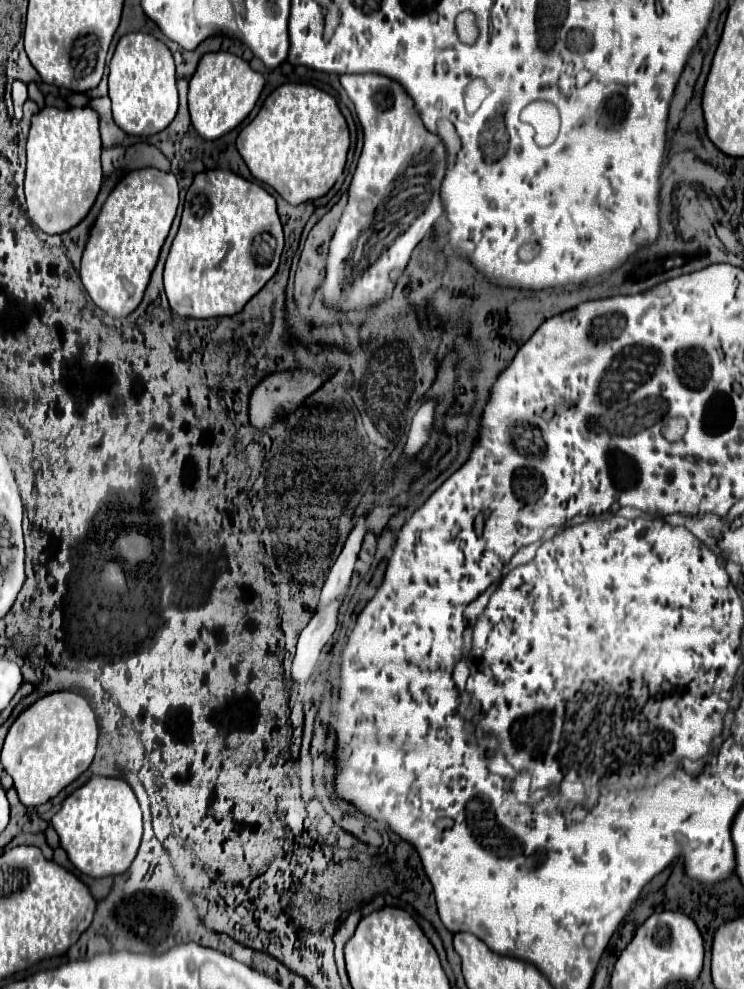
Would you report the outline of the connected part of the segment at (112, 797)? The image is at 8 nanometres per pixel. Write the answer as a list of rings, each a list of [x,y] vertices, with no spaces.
[[[93,776],[85,786],[65,798],[61,810],[51,818],[51,824],[69,860],[91,878],[125,872],[141,842],[141,808],[131,786],[123,778]]]

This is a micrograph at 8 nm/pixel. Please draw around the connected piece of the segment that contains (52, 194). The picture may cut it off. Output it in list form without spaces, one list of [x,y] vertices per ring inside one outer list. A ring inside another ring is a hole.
[[[43,108],[31,118],[27,138],[25,198],[29,220],[45,234],[63,234],[77,226],[97,200],[103,182],[99,118],[91,108]]]

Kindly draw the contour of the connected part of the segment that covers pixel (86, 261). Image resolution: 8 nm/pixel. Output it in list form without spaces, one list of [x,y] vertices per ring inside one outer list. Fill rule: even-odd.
[[[157,168],[129,172],[117,182],[103,204],[81,258],[81,282],[91,300],[111,318],[125,318],[141,304],[163,242],[171,230],[177,204],[177,178]]]

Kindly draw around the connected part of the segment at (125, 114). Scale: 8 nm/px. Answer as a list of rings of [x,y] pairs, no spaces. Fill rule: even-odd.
[[[133,32],[133,34],[127,34],[119,40],[109,68],[111,68],[109,98],[113,102],[115,124],[131,136],[151,136],[151,134],[165,130],[177,114],[177,86],[175,86],[177,78],[175,78],[175,64],[173,64],[171,50],[161,40],[157,40],[149,34]]]

